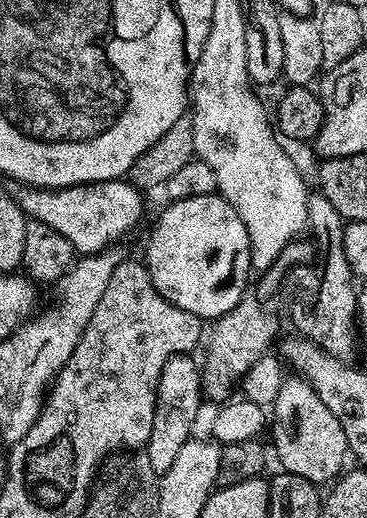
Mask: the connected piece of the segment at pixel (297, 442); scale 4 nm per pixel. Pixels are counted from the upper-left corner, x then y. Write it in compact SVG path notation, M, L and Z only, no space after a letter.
M296 374L283 380L279 394L271 405L271 420L277 423L273 444L277 447L277 460L284 471L307 478L307 482L318 486L328 485L342 475L346 467L345 456L347 460L350 455L347 434L343 434L343 426L339 426L335 414L323 406L319 394L315 394L306 380Z

